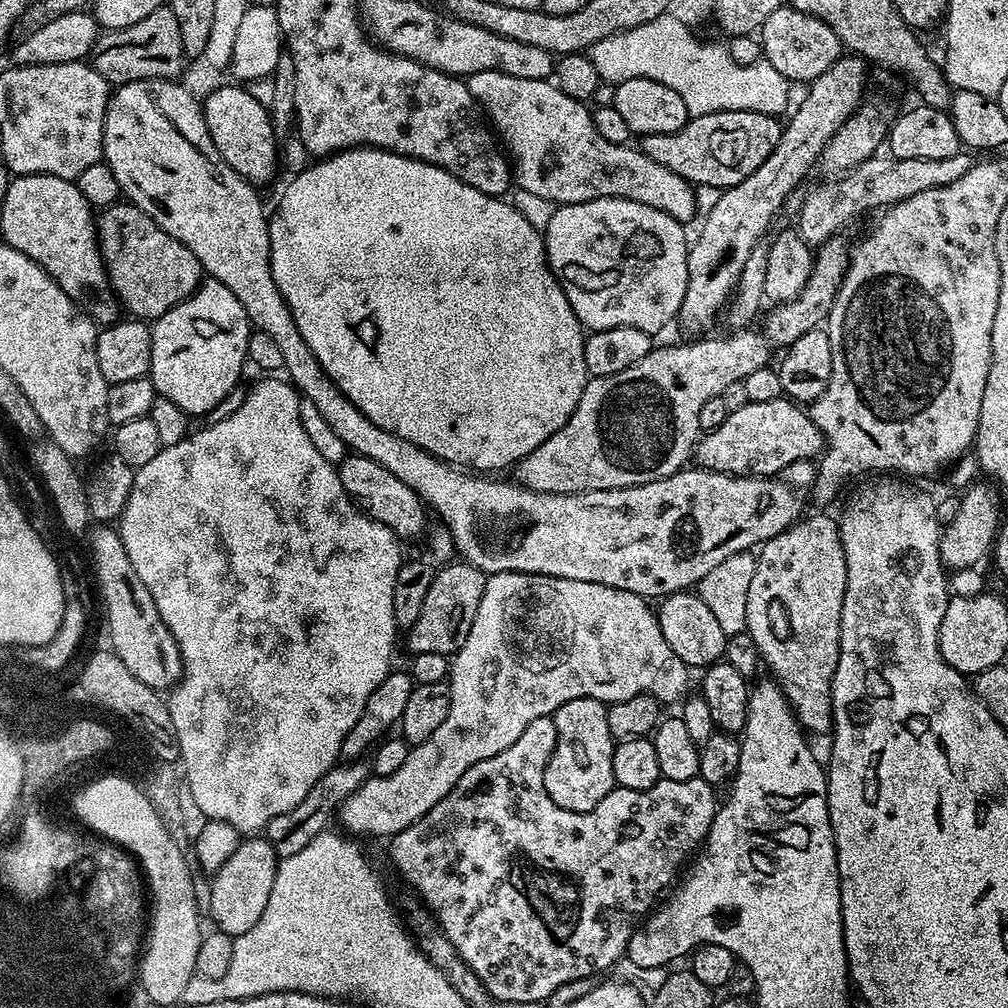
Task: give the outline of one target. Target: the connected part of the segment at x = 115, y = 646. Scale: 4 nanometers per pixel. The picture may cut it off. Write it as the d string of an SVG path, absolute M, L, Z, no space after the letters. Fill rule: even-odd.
M100 522L91 529L91 536L92 572L104 599L104 616L108 619L108 636L112 639L111 651L116 653L126 670L138 678L138 682L146 682L146 686L157 690L171 689L180 681L180 671L184 668L174 634L170 634L166 622L162 622L162 614L158 614L158 606L154 606L146 582L138 578L138 570L134 570L130 554L126 554L119 531Z

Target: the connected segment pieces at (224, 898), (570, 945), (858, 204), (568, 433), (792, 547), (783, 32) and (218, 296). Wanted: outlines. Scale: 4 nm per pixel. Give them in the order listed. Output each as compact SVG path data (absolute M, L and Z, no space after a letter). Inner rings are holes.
M244 838L237 849L226 859L221 868L211 877L212 889L208 892L208 912L212 915L215 931L230 937L241 936L262 918L270 889L274 887L278 857L267 838Z
M552 716L534 718L526 730L514 742L514 746L506 746L502 754L494 754L494 758L486 758L466 774L418 822L406 826L398 835L391 837L388 848L388 856L396 867L396 872L420 895L420 900L425 909L434 917L437 925L443 928L444 936L450 938L454 950L458 950L460 957L470 966L477 978L484 981L484 988L492 999L497 1002L505 1000L508 1004L536 1004L547 996L552 996L563 984L571 980L584 980L595 972L604 972L611 964L616 964L628 951L628 943L642 921L653 911L657 903L656 895L671 882L677 879L676 871L684 864L688 855L691 857L703 845L712 820L716 817L718 799L714 793L713 785L707 784L702 779L687 780L686 782L674 782L661 779L650 790L626 790L619 786L612 789L598 806L594 806L588 812L571 812L562 806L558 806L546 794L544 775L546 766L552 757L552 751L556 745L556 722Z
M962 150L954 154L951 158L894 158L891 154L877 154L862 162L849 172L833 175L825 184L820 184L812 189L800 204L800 213L796 216L795 231L800 233L801 238L810 246L825 244L829 237L839 233L840 227L860 216L863 212L868 212L871 208L883 210L889 204L896 204L900 200L910 198L914 194L922 194L922 190L934 190L938 186L950 186L950 182L958 182L966 170L970 170L974 163L973 153Z
M745 330L743 332L732 332L728 334L725 340L704 340L708 338L696 338L693 344L668 344L665 348L660 346L653 347L650 354L646 354L646 358L634 362L634 366L630 366L627 370L621 370L619 374L606 374L605 376L593 376L588 381L588 385L582 390L582 398L578 398L574 414L570 414L570 418L566 422L566 426L562 426L562 430L558 430L550 438L546 438L546 442L542 442L542 446L538 446L538 450L534 450L530 454L526 454L526 458L522 458L519 464L515 465L515 479L524 487L534 490L535 492L549 492L550 494L568 494L569 492L589 492L590 490L614 490L615 488L629 488L630 486L638 486L646 482L654 482L658 478L666 478L670 474L680 471L689 463L690 457L693 455L697 440L700 439L702 433L698 426L698 413L702 410L705 402L710 402L712 396L723 396L726 386L730 386L739 380L744 381L750 374L754 374L754 370L762 370L769 367L768 351L770 345L767 336L760 330Z
M807 516L791 524L782 534L759 545L754 576L746 595L745 629L757 654L772 671L769 672L771 679L783 690L800 727L809 733L827 733L832 727L832 679L838 666L842 602L846 594L848 567L837 517Z
M781 6L774 10L774 14L770 14L770 18L766 18L761 26L758 39L764 47L763 59L789 82L810 82L818 78L826 70L830 70L830 66L834 66L834 62L842 55L838 34L834 34L834 30L826 26L826 22L791 6Z
M211 278L205 279L203 283L201 283L200 287L197 288L196 292L190 298L186 298L182 303L178 306L174 306L169 312L166 314L162 314L158 319L154 321L151 325L152 329L152 371L150 373L152 381L154 382L154 386L156 387L157 393L161 396L165 396L166 398L170 398L170 402L174 402L178 406L182 406L182 410L187 412L189 417L192 418L203 418L210 410L214 410L214 406L218 406L218 402L222 402L222 398L226 398L226 394L230 394L230 390L234 390L236 385L241 383L242 378L240 375L244 372L244 364L246 368L246 361L248 360L248 337L252 335L254 329L251 324L248 323L248 315L246 314L246 310L242 310L242 302L238 302L238 298L234 298L234 294L230 294L230 290L226 290L226 286L222 286L222 282L218 282L217 280L213 280Z

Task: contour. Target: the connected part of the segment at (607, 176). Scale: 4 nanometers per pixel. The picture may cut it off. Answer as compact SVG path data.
M479 71L467 77L466 83L471 96L485 110L493 129L501 132L509 148L515 185L521 191L546 198L557 206L620 197L662 210L683 224L697 217L696 193L688 181L648 158L637 147L607 141L595 129L591 109L583 101L561 92L553 81L511 77L501 71Z

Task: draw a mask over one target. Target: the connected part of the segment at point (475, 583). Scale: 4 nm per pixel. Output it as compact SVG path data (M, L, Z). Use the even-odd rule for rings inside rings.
M448 562L435 569L436 577L426 590L426 602L422 602L422 614L418 622L407 629L409 653L442 654L451 657L462 646L470 626L474 626L474 614L478 614L478 602L482 602L486 573L472 564Z

